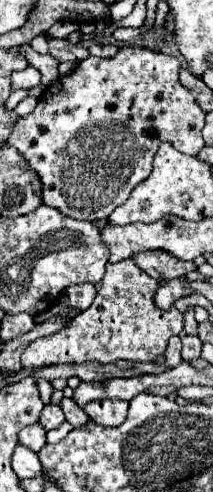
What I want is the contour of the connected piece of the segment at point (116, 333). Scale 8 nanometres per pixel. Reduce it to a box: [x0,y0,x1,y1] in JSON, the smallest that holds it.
[21,261,183,368]

